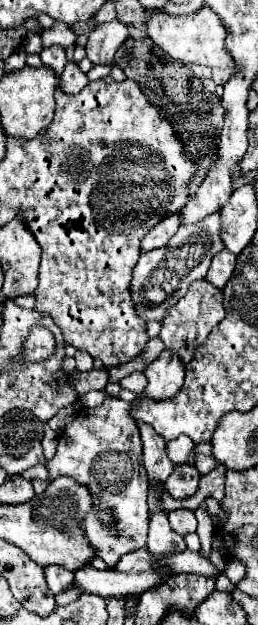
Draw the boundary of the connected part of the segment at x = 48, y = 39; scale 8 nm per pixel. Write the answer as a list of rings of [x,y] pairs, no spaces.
[[[53,23],[53,29],[49,31],[43,31],[41,35],[43,39],[43,47],[51,47],[51,45],[61,45],[61,47],[69,47],[69,45],[75,45],[77,41],[77,35],[73,33],[73,29],[69,25],[63,25],[63,23]]]

